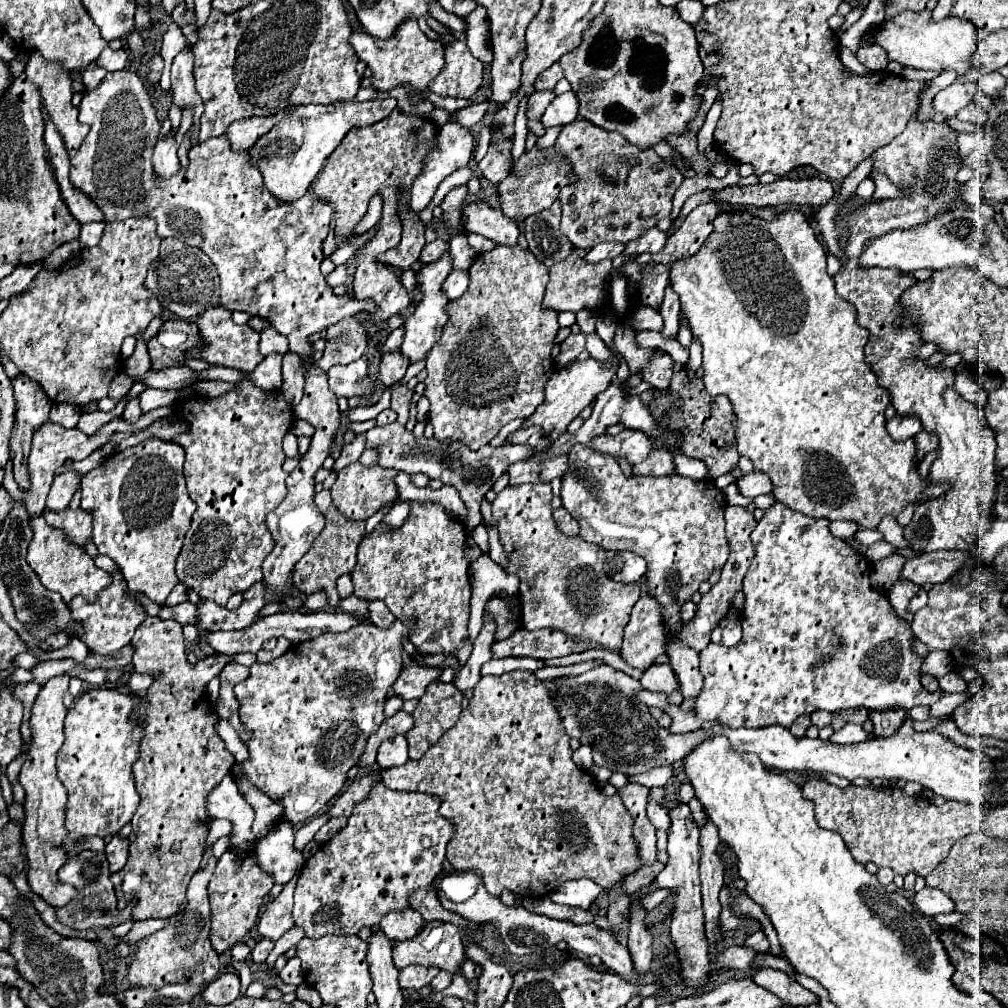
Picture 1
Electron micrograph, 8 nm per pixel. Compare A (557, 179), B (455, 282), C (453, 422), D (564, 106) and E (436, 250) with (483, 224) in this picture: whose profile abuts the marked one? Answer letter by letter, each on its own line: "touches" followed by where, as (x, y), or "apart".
A: touches (507, 216)
B: apart
C: touches (507, 245)
D: apart
E: apart

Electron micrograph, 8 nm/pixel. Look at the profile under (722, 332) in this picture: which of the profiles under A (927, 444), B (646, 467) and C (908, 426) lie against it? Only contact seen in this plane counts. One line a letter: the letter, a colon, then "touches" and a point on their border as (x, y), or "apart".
A: touches (915, 452)
B: apart
C: touches (891, 436)

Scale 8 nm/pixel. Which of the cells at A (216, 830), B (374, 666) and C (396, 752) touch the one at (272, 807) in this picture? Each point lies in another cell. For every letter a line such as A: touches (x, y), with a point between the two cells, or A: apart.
A: apart
B: touches (261, 790)
C: apart

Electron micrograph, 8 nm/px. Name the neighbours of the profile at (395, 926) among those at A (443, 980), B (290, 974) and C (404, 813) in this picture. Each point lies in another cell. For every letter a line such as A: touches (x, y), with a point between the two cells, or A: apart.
A: apart
B: apart
C: touches (391, 911)

